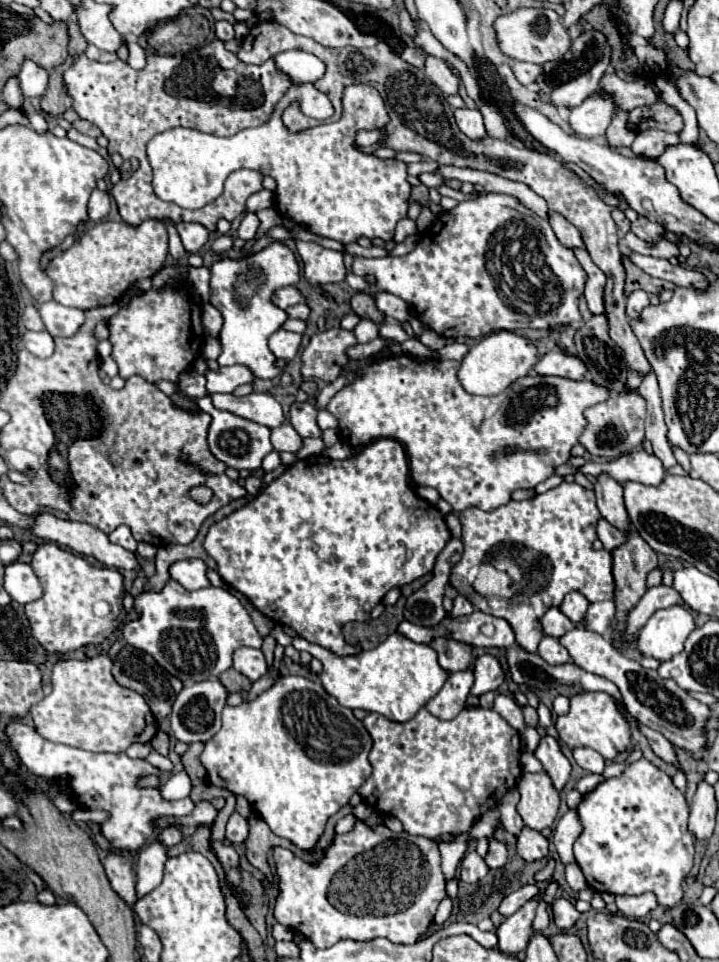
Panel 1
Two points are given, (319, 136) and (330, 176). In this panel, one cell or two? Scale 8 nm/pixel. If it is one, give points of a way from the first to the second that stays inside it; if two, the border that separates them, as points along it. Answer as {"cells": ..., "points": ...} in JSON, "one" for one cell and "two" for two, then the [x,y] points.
{"cells":"one","points":[[319,163]]}

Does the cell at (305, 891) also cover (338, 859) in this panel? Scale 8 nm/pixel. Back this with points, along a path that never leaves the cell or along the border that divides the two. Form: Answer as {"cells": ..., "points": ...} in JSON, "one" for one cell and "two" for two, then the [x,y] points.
{"cells":"one","points":[[308,891]]}

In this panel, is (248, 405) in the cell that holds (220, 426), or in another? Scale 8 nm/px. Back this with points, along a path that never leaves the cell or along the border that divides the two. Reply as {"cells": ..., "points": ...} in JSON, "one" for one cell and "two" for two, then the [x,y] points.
{"cells":"two","points":[[210,395],[215,408],[234,412],[237,416],[242,416],[257,424],[263,424],[263,426],[271,429]]}

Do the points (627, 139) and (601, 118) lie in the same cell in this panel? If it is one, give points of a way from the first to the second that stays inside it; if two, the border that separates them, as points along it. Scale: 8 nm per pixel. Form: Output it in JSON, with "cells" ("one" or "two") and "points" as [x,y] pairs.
{"cells":"two","points":[[604,139],[606,137],[607,128],[610,125],[612,125],[613,116],[615,116],[615,114],[620,109]]}

